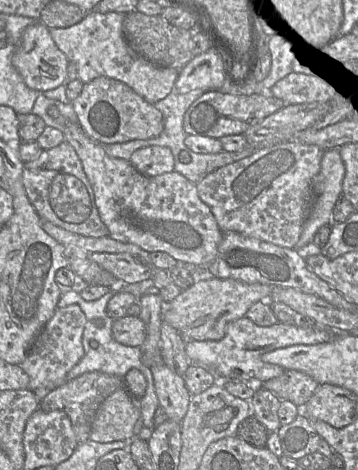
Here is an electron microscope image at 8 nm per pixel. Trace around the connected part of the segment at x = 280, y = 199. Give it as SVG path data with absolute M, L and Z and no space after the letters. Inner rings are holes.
M284 141L259 148L251 155L205 175L196 184L198 195L211 209L222 232L237 232L247 237L294 249L311 212L312 182L320 171L323 153L324 150L316 145L295 141Z

